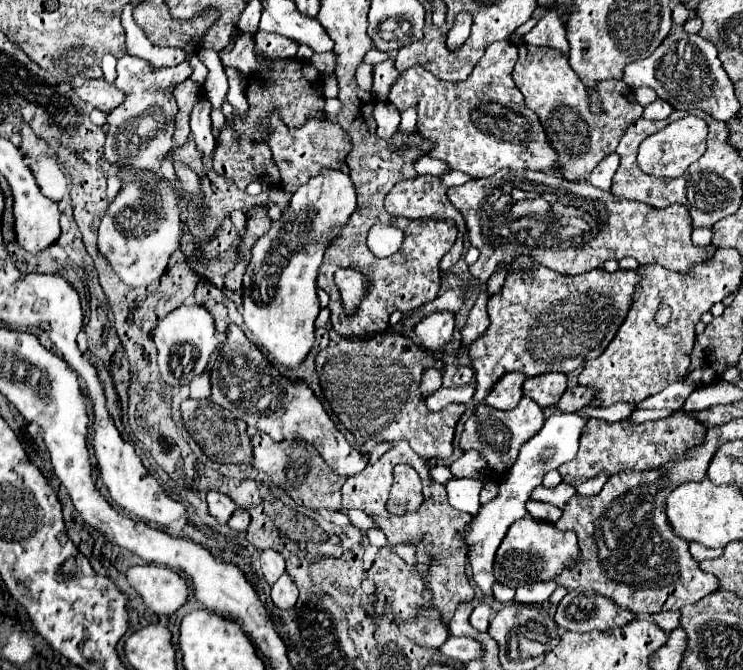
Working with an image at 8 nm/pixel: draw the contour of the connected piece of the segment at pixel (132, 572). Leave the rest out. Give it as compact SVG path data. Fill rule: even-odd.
M131 566L125 578L143 598L143 604L155 614L173 614L187 600L187 582L165 566Z

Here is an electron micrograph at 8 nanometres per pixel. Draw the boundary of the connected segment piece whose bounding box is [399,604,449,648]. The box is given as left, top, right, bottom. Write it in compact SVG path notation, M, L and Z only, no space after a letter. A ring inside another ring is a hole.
M423 604L423 614L419 616L419 620L401 624L399 630L409 640L415 640L415 644L425 648L439 648L449 636L447 626L443 626L439 622L439 616L433 612L433 608L425 608L425 604Z

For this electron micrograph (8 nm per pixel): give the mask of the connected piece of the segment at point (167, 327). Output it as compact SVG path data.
M179 306L173 312L169 312L155 328L153 340L159 352L159 372L163 380L173 388L181 388L189 384L195 376L203 374L209 364L209 356L219 346L213 318L203 306Z

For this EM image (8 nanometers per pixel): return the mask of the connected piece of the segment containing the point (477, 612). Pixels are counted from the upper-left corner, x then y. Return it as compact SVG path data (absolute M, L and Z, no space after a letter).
M477 604L477 606L473 608L473 614L471 614L471 626L473 626L475 630L479 630L479 632L487 632L491 614L493 614L493 610L491 610L489 604Z

